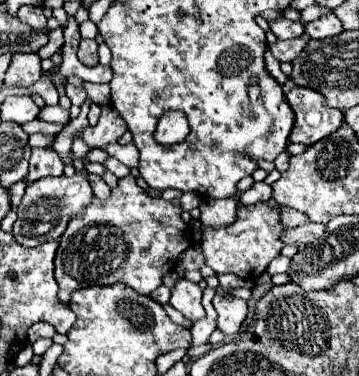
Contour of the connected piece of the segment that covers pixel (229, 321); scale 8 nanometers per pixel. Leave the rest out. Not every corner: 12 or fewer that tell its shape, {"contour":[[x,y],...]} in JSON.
{"contour":[[216,294],[218,330],[236,334],[248,316],[246,300]]}

